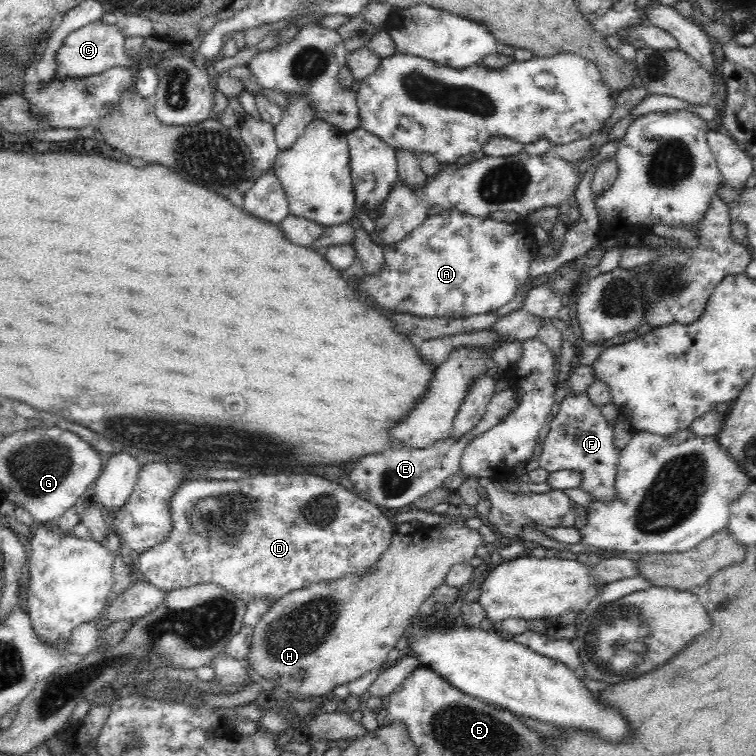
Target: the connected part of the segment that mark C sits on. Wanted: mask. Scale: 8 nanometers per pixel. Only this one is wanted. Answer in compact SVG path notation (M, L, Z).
M94 22L86 24L82 28L71 32L62 42L62 46L56 50L55 62L56 71L52 80L61 81L62 79L85 79L89 76L102 74L109 68L118 66L132 68L137 65L143 54L135 57L129 55L124 41L126 37L120 32L117 26Z

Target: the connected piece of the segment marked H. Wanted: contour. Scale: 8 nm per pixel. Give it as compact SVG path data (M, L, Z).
M454 517L454 520L456 520L456 522L450 527L439 531L425 527L414 532L396 531L390 548L379 558L377 569L373 573L368 573L361 577L356 577L356 575L353 577L352 575L345 576L341 579L331 581L328 585L316 583L310 585L308 588L289 592L286 596L280 598L280 600L274 601L270 605L270 608L266 610L266 614L261 616L258 622L252 626L253 634L252 639L250 639L250 648L246 658L249 672L252 672L254 678L265 678L266 680L273 682L274 686L284 688L284 690L290 694L302 696L311 700L311 698L316 696L327 698L334 687L340 686L340 684L348 684L349 682L360 678L363 674L374 670L374 668L383 669L386 666L386 657L388 653L394 648L398 639L405 634L407 626L410 624L410 618L418 615L418 607L426 600L426 598L428 598L428 596L432 595L434 588L440 586L440 584L444 584L444 576L446 576L448 568L450 568L452 564L466 563L466 560L470 560L470 558L474 556L474 552L476 552L478 546L484 543L476 529L468 529L468 527L464 525L465 520L462 519L462 517Z

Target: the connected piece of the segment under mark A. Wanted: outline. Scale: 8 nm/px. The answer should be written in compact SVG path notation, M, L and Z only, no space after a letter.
M454 209L443 210L439 215L427 217L427 219L418 225L404 240L400 240L393 245L383 246L384 260L383 269L376 275L366 275L360 285L354 285L354 288L358 287L356 291L369 302L380 304L383 308L388 310L401 310L401 312L410 313L425 318L452 318L452 317L467 317L470 315L481 315L488 312L497 312L501 306L508 304L512 300L522 286L528 283L528 280L532 278L530 267L533 262L534 254L536 254L538 245L536 243L534 234L528 230L524 230L522 226L516 226L516 224L508 223L506 221L497 221L490 216L486 218L472 217L470 215L460 213Z

